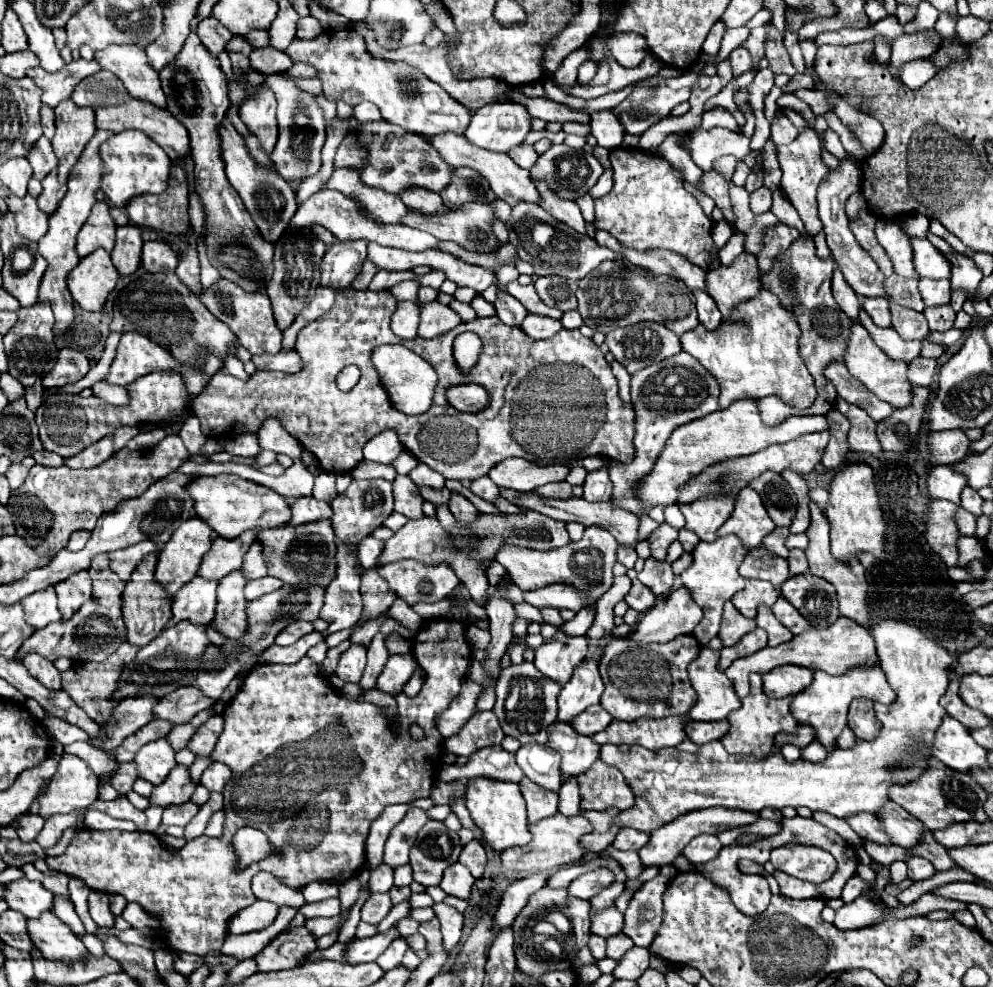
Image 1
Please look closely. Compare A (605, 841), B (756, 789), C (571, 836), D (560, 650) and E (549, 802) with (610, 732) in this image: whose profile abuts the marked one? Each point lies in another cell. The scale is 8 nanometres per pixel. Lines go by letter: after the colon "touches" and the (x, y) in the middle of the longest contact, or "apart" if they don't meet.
A: apart
B: touches (638, 744)
C: apart
D: apart
E: apart

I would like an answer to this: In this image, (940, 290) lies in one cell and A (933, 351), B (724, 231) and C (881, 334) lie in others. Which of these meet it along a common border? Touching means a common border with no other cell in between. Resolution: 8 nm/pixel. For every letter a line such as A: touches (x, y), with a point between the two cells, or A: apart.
A: apart
B: apart
C: apart

